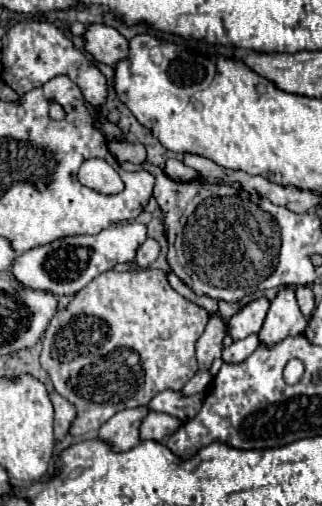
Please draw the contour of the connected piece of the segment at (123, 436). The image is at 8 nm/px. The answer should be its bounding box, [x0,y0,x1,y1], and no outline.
[98,406,150,452]

